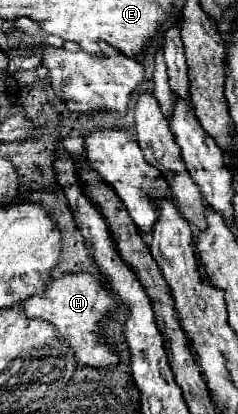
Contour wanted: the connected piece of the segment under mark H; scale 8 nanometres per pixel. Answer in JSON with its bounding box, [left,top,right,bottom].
[18,273,118,367]

